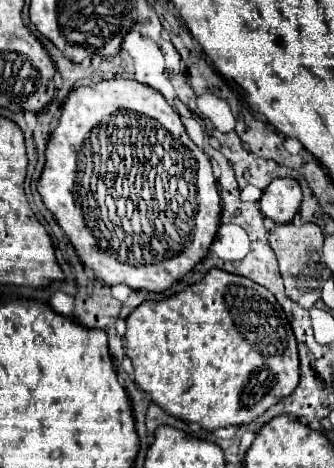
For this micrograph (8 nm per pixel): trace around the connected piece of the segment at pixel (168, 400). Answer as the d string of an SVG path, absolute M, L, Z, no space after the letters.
M210 269L206 273L206 277L196 283L190 285L186 291L176 293L164 301L146 301L142 303L138 309L134 309L134 313L126 319L128 331L126 331L126 355L130 357L132 365L134 365L134 373L136 373L136 385L150 395L150 399L162 407L168 415L174 415L182 421L190 421L190 423L198 423L202 421L202 429L206 431L214 431L220 427L230 427L230 425L246 425L252 423L258 415L262 415L266 409L270 409L272 405L276 405L280 399L288 397L300 379L300 363L298 363L298 349L296 349L296 339L294 333L288 325L290 321L286 319L280 303L276 301L276 297L266 289L260 287L258 283L252 283L240 275L232 275L232 273L224 273L218 269Z

